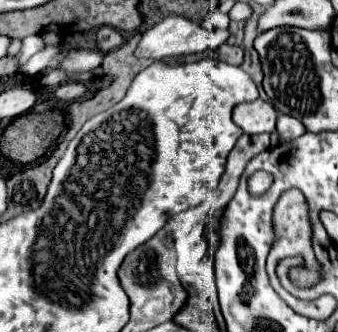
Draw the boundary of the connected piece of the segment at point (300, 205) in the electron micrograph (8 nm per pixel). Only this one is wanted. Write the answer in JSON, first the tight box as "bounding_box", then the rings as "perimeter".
{"bounding_box":[267,189,315,287],"perimeter":[[[291,189],[287,193],[281,195],[277,207],[275,207],[275,231],[277,231],[277,239],[273,243],[273,249],[269,253],[269,259],[267,259],[267,269],[275,271],[275,263],[273,259],[285,259],[285,257],[291,257],[291,253],[299,253],[301,257],[305,257],[305,269],[293,269],[291,271],[291,279],[301,285],[301,287],[309,287],[315,283],[315,255],[313,255],[313,249],[311,249],[311,225],[309,225],[309,215],[307,215],[307,201],[305,197],[297,191],[297,189]]]}

